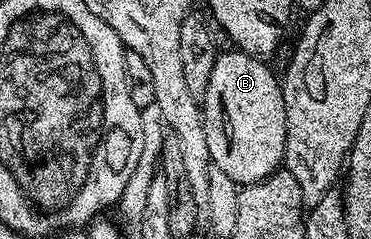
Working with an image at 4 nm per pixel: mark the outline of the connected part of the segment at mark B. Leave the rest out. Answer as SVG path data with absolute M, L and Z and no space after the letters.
M227 48L220 53L213 64L213 72L209 76L209 84L205 88L205 96L201 99L203 111L203 127L205 128L205 144L209 144L211 164L221 168L229 180L240 187L265 180L283 166L285 152L285 96L283 84L278 73L274 74L266 66L262 57L246 54L244 50Z

